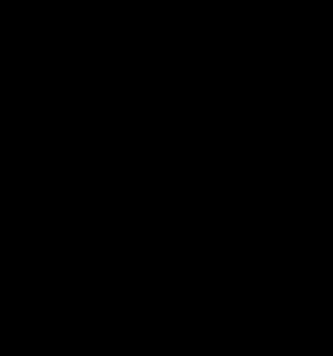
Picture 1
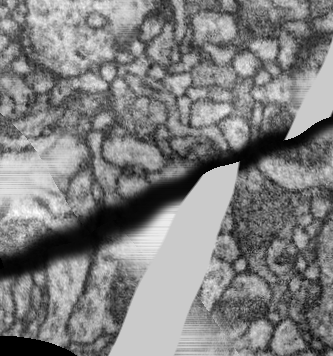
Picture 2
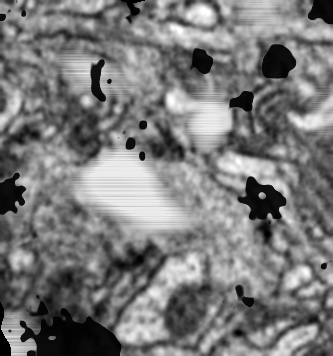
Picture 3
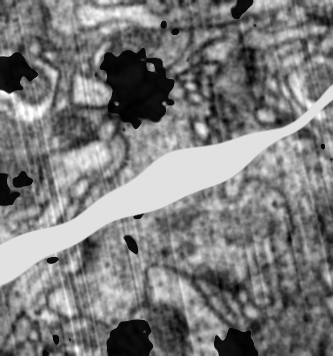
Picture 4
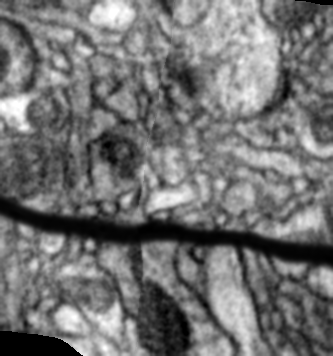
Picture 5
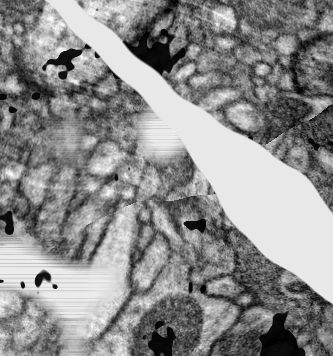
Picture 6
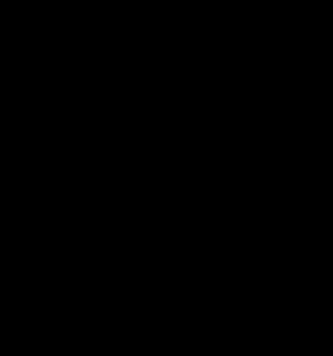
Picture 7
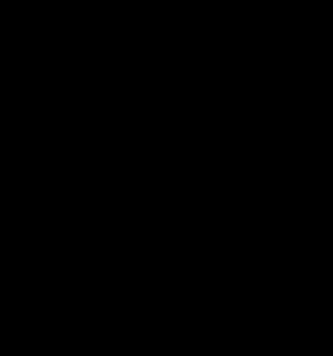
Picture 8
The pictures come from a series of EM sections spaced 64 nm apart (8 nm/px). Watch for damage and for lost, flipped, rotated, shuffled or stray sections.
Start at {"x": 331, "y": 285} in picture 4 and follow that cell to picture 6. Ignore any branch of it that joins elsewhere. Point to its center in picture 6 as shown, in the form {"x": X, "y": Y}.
{"x": 7, "y": 304}

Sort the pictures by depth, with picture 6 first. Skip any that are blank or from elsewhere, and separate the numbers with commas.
6, 2, 5, 3, 4

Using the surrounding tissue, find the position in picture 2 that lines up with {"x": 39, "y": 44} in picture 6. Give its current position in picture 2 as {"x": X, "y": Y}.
{"x": 44, "y": 26}

